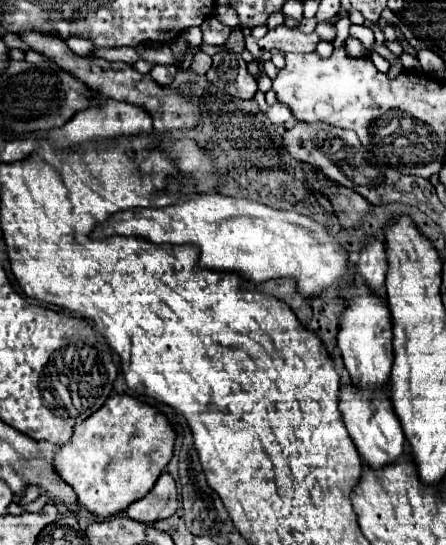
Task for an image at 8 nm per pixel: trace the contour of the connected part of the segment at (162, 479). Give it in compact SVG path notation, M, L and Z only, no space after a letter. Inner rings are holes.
M164 471L158 477L158 481L152 487L152 491L146 497L138 499L136 503L132 503L126 509L126 515L136 519L136 521L142 521L142 523L154 523L158 519L172 517L176 513L176 507L178 507L176 483L170 477L170 473Z

